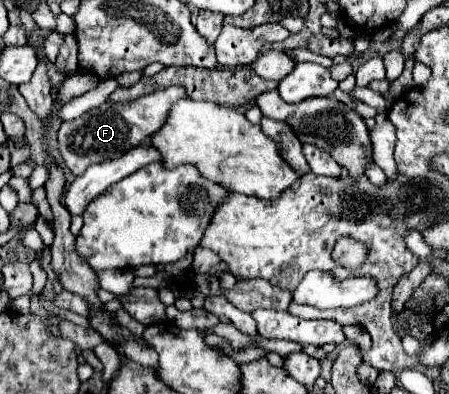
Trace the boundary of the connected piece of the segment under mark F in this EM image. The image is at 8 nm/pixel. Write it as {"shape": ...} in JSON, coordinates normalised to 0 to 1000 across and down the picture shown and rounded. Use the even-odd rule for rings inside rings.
{"shape":[[[381,216],[363,231],[318,241],[287,261],[234,256],[229,266],[194,282],[176,302],[140,312],[127,348],[131,348],[131,383],[136,383],[149,424],[167,444],[180,444],[207,414],[229,414],[229,409],[256,404],[256,398],[274,393],[278,383],[287,383],[292,373],[327,363],[336,353],[336,343],[350,338],[367,317],[367,307],[381,287],[381,272],[399,251],[412,251],[412,246],[416,246],[412,221]]]}

